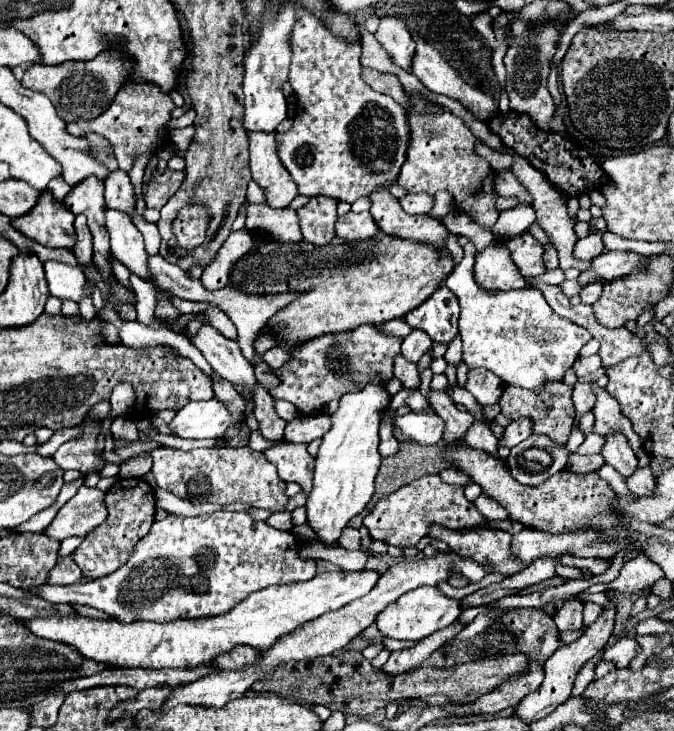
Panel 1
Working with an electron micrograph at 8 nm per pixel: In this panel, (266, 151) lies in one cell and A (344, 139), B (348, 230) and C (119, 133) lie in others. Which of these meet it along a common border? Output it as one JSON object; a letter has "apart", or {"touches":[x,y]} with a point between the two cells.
{"A":{"touches":[284,166]},"B":"apart","C":"apart"}

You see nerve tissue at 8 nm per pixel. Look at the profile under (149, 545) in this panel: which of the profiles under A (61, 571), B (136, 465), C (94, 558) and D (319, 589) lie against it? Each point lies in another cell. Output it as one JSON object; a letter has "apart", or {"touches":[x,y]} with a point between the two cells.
{"A":{"touches":[65,585]},"B":"apart","C":{"touches":[127,559]},"D":{"touches":[261,589]}}

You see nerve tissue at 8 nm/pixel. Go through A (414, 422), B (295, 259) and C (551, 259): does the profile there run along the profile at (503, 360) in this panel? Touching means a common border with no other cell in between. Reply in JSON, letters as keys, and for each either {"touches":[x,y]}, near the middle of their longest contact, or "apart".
{"A":"apart","B":{"touches":[449,274]},"C":"apart"}

